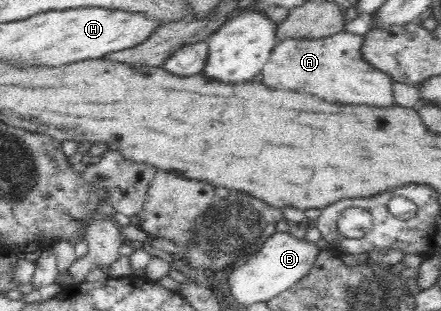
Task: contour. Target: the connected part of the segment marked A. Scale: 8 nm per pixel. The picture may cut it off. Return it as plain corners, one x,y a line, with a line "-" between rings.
343,30
324,38
284,38
272,50
262,68
264,84
274,90
296,90
314,94
326,102
392,106
392,78
362,56
364,35

